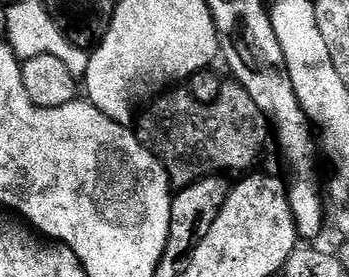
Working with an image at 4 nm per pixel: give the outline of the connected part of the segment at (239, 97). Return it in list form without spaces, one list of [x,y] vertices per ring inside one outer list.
[[[236,82],[222,83],[221,93],[214,104],[195,102],[195,98],[188,90],[173,91],[177,90],[169,90],[164,94],[158,95],[136,117],[135,131],[141,145],[153,154],[154,160],[163,169],[168,183],[174,189],[183,189],[189,184],[194,184],[196,180],[203,179],[205,176],[229,174],[225,172],[242,171],[241,173],[244,173],[249,170],[244,170],[244,168],[251,167],[260,158],[261,151],[265,148],[265,143],[268,140],[270,143],[271,125],[269,120],[263,114],[263,110],[259,110],[259,106],[255,106],[255,101],[251,99],[251,94],[247,94],[247,90],[241,84]]]

